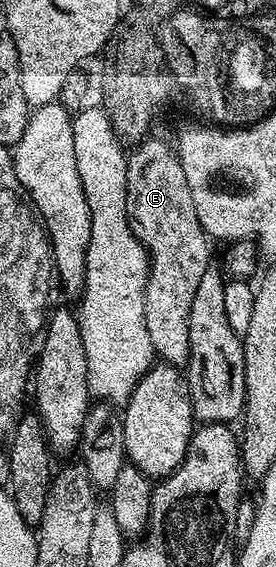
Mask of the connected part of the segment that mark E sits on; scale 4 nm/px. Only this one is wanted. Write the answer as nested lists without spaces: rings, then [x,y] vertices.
[[[148,136],[135,147],[136,150],[127,155],[128,171],[126,172],[126,192],[128,193],[128,223],[131,224],[136,239],[148,252],[148,283],[144,297],[144,315],[146,316],[146,332],[150,332],[153,351],[160,354],[169,366],[183,367],[188,360],[190,348],[190,300],[194,300],[194,292],[198,288],[200,271],[209,265],[208,245],[210,239],[205,234],[198,220],[198,212],[194,208],[194,200],[190,196],[190,184],[186,184],[186,172],[182,172],[180,159],[176,151],[160,138]]]

